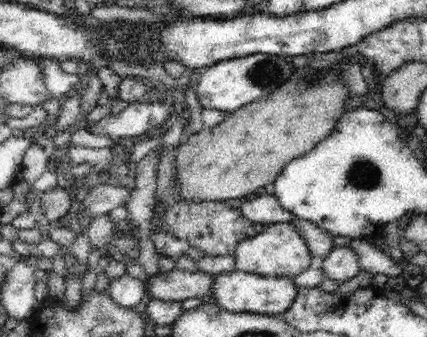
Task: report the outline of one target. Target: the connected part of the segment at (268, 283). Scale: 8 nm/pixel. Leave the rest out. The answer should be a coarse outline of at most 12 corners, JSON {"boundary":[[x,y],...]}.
{"boundary":[[232,271],[212,293],[231,313],[278,315],[298,297],[286,277]]}

